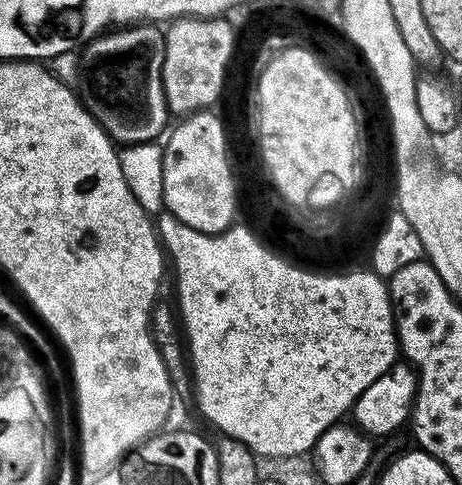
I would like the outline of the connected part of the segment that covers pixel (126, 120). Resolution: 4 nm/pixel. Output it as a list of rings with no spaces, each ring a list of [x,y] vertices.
[[[134,23],[124,27],[114,27],[99,37],[93,38],[84,46],[83,54],[85,53],[85,65],[83,61],[83,69],[89,72],[89,101],[87,97],[87,108],[96,121],[105,129],[105,133],[113,140],[118,146],[130,147],[145,142],[156,142],[160,133],[166,132],[167,126],[171,121],[171,114],[169,112],[169,105],[166,103],[165,92],[163,91],[163,63],[162,59],[165,57],[165,29],[157,23]]]

